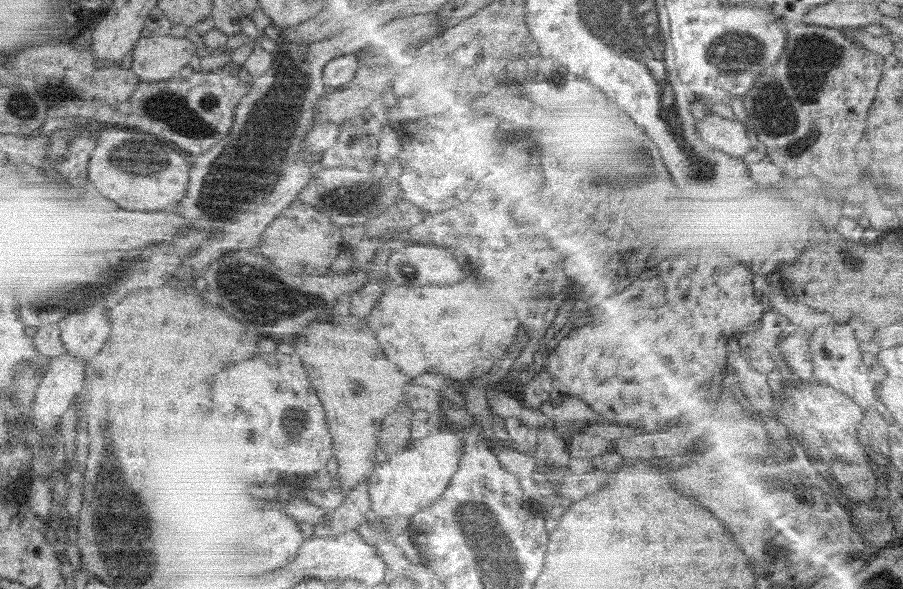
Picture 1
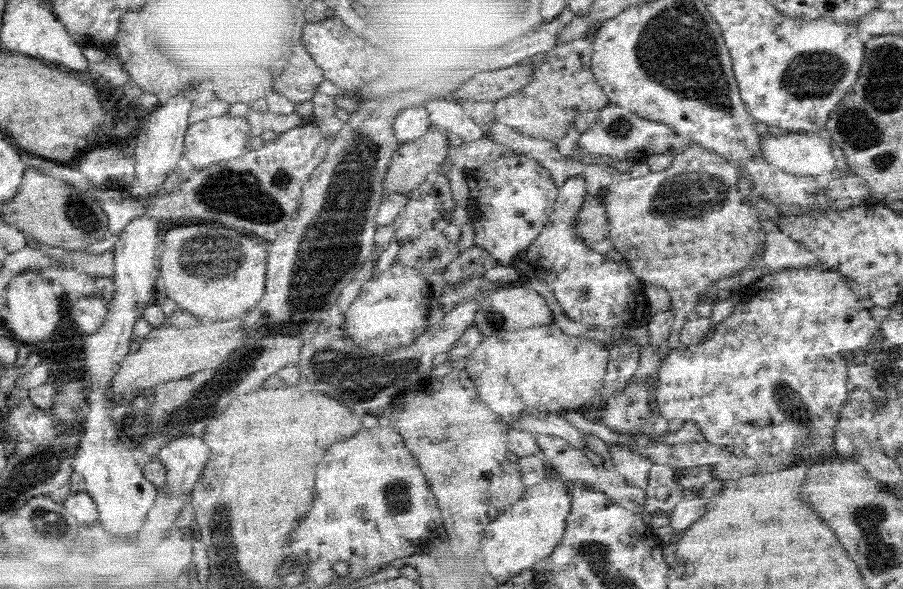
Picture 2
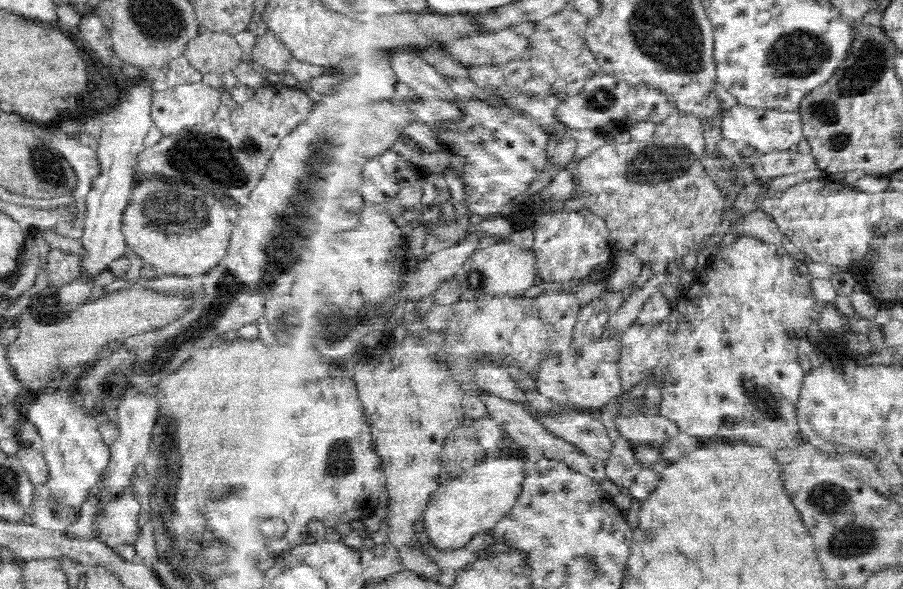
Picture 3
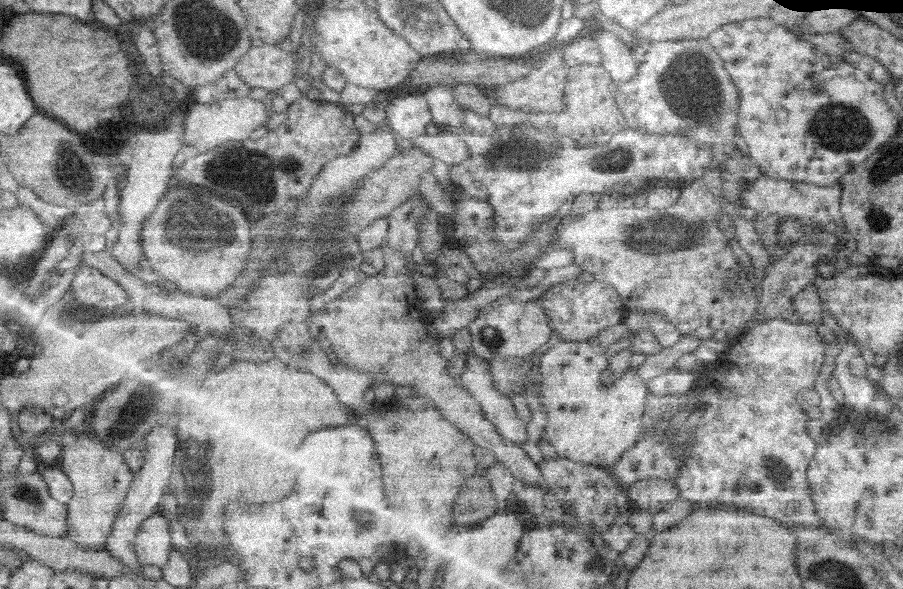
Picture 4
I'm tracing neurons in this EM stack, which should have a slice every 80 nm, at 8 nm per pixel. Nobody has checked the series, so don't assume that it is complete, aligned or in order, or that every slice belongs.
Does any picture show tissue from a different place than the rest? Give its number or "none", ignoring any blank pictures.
none

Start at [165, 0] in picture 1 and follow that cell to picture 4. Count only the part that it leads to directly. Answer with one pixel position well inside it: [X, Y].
[263, 66]

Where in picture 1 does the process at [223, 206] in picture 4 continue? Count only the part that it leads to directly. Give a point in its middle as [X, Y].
[138, 171]

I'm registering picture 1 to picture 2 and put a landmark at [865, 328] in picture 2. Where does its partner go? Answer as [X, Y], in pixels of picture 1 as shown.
[747, 311]

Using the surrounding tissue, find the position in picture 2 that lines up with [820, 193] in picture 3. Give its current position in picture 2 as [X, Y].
[871, 220]

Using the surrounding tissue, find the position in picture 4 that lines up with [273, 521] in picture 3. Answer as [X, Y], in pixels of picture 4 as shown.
[306, 558]

